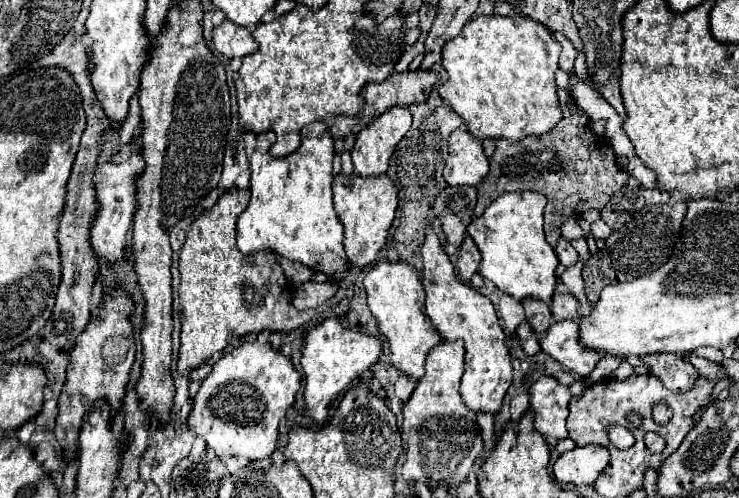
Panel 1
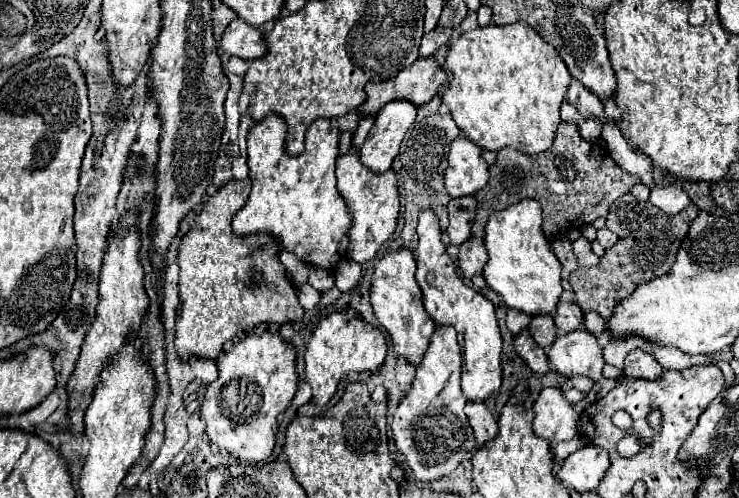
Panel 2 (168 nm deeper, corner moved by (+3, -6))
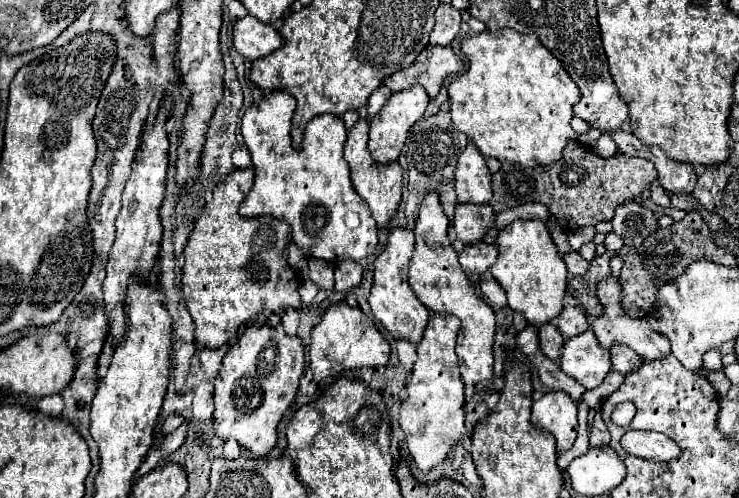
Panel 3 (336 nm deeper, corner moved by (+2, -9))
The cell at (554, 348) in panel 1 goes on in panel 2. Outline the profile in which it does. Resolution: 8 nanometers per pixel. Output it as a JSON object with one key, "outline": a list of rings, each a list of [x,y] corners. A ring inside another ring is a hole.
{"outline":[[[577,329],[557,337],[551,349],[547,349],[547,357],[555,371],[565,377],[585,375],[591,381],[599,381],[603,377],[603,351],[589,331]]]}

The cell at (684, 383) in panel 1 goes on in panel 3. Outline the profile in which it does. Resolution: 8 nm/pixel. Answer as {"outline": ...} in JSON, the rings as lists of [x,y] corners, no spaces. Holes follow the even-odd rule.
{"outline":[[[624,346],[612,348],[612,368],[614,370],[618,370],[622,374],[630,374],[630,372],[640,370],[642,364],[644,364],[644,360],[630,348],[624,348]]]}

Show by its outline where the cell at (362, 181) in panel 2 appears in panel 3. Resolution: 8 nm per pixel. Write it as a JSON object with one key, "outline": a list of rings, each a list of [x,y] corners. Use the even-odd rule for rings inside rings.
{"outline":[[[358,120],[356,126],[348,130],[348,140],[344,146],[344,160],[350,166],[350,180],[356,194],[368,204],[378,228],[384,228],[396,216],[396,208],[402,196],[402,168],[398,162],[390,162],[382,166],[372,158],[368,150],[368,126],[370,126],[368,120]]]}

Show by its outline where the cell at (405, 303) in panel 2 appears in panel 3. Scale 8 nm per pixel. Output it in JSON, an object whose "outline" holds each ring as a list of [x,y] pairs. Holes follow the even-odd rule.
{"outline":[[[394,228],[388,236],[386,250],[374,262],[374,286],[368,296],[368,304],[376,316],[376,320],[392,334],[396,340],[406,340],[412,344],[420,344],[424,336],[424,328],[430,320],[430,312],[416,298],[408,284],[408,266],[414,252],[414,232],[410,228]]]}

